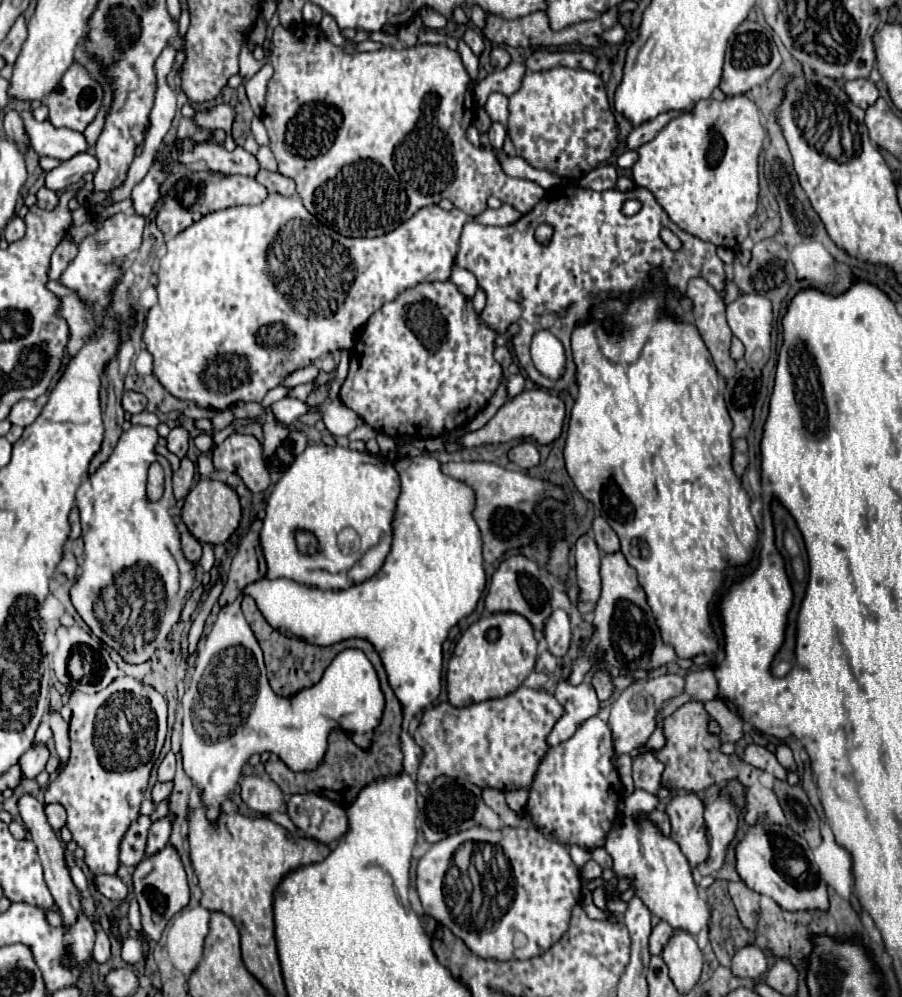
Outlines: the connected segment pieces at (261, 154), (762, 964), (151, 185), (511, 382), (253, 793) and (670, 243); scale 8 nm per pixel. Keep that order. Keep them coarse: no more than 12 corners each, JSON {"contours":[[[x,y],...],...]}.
{"contours":[[[260,146],[260,168],[276,172],[276,158],[268,146]],[[744,946],[732,958],[732,972],[760,980],[768,970],[758,946]],[[154,162],[142,182],[132,188],[138,216],[148,216],[164,180],[162,164]],[[508,376],[508,398],[524,390],[524,376]],[[242,776],[240,796],[260,814],[284,812],[274,782]],[[663,227],[660,236],[671,250],[682,246],[678,237],[667,227]]]}

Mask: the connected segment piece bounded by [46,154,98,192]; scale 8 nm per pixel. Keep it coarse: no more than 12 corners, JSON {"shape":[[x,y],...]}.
{"shape":[[92,154],[74,156],[46,174],[46,188],[64,192],[96,172]]}

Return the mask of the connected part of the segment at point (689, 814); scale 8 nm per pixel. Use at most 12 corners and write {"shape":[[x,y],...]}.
{"shape":[[696,794],[666,802],[670,838],[694,868],[708,854]]}

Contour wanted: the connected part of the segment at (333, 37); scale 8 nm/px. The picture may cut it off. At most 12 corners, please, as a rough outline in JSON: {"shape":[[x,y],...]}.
{"shape":[[330,16],[322,18],[320,28],[336,46],[350,46],[342,38],[338,24]]}

